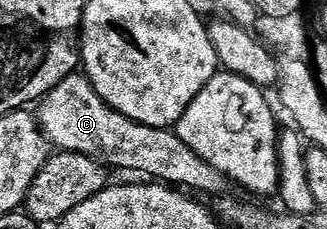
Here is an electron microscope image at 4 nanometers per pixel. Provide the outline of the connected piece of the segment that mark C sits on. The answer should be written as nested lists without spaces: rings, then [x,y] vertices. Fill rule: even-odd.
[[[74,72],[66,76],[41,99],[39,109],[41,130],[58,151],[82,154],[117,170],[134,170],[137,176],[174,188],[184,188],[198,195],[225,196],[230,193],[229,178],[223,176],[219,168],[211,168],[207,160],[195,156],[195,152],[179,140],[176,132],[169,128],[151,128],[123,116],[107,105],[99,92],[95,92],[84,73]]]

